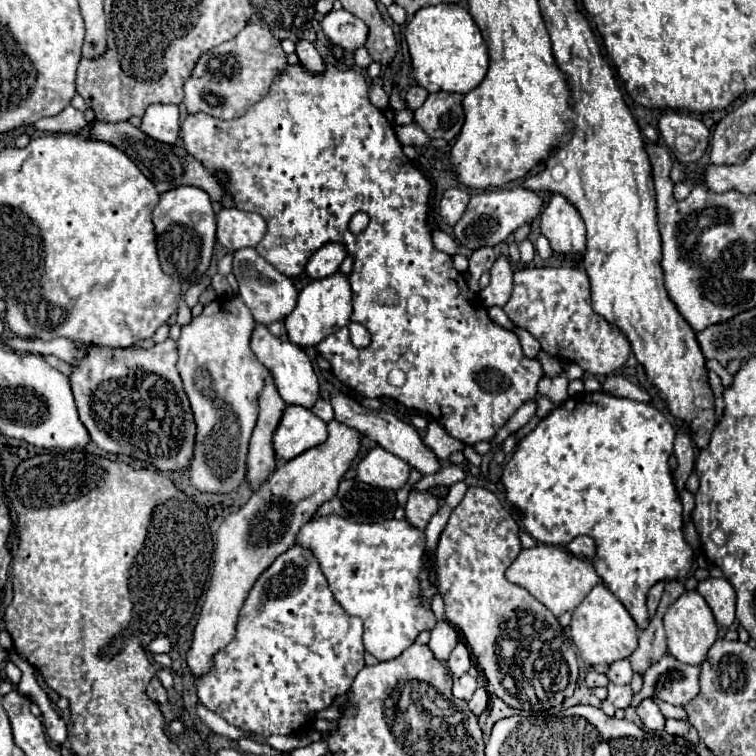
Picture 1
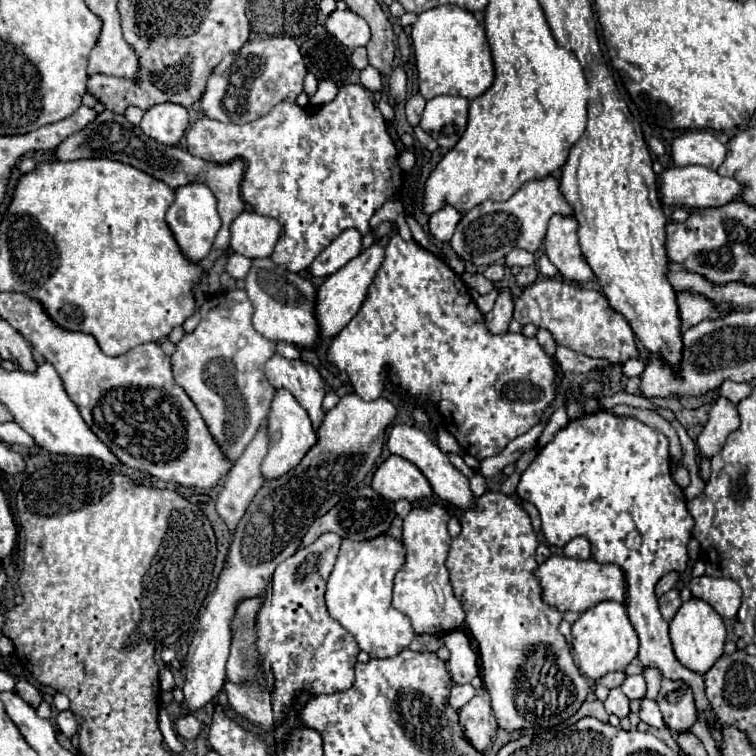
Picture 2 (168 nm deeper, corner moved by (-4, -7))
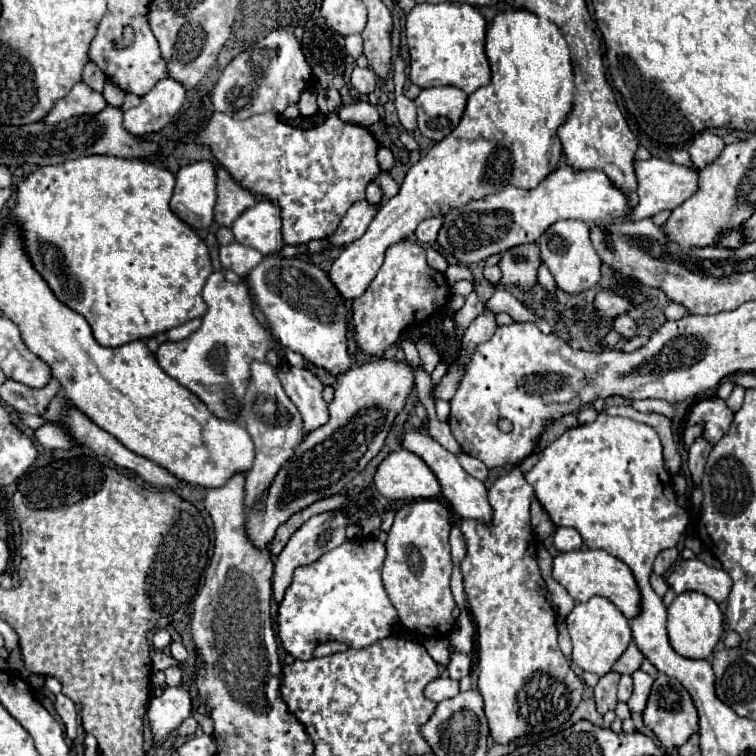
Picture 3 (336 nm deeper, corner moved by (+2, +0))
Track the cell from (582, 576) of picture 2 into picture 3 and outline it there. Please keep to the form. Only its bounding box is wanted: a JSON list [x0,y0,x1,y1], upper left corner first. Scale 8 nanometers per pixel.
[553,549,639,619]

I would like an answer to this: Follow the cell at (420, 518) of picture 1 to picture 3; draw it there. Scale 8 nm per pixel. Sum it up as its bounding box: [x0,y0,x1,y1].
[383,499,455,637]

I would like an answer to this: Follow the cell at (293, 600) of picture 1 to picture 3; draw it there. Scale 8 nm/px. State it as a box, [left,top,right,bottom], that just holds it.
[273,513,361,605]

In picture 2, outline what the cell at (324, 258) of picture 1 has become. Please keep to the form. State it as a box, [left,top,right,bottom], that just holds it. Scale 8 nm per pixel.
[311,228,361,278]

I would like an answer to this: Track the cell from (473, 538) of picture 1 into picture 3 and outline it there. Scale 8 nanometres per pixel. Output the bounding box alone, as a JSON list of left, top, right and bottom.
[459,463,585,743]

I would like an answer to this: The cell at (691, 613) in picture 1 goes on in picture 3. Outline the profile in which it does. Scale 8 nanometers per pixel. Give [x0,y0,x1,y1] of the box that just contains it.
[667,591,723,659]

